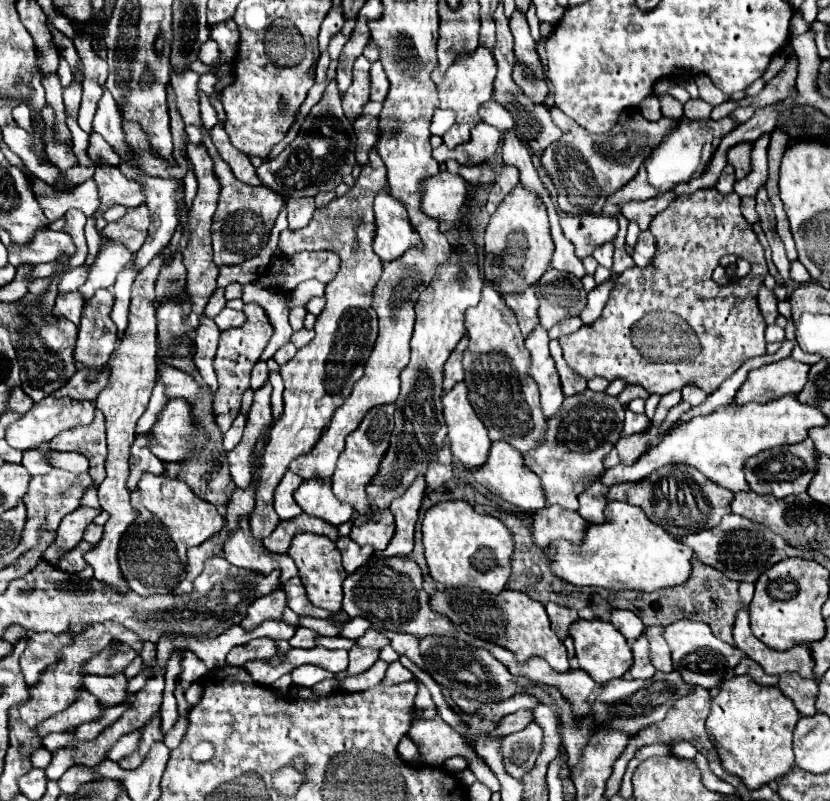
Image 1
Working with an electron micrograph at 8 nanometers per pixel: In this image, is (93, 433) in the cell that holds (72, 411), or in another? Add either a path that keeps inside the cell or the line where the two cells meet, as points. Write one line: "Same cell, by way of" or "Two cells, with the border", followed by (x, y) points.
Two cells, with the border (47, 445), (52, 438), (60, 435), (60, 432), (64, 430), (71, 430), (72, 428), (91, 424), (95, 420), (95, 411), (97, 409)

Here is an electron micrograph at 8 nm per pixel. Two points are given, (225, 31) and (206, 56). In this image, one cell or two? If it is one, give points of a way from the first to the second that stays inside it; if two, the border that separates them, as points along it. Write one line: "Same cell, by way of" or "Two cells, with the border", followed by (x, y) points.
Two cells, with the border (210, 38), (212, 38), (212, 40), (215, 40), (218, 43), (220, 49), (220, 61), (218, 62), (218, 65)

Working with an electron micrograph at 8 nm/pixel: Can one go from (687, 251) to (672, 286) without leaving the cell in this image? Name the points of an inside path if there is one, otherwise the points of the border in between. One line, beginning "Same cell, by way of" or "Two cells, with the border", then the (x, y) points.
Same cell, by way of (674, 265)

